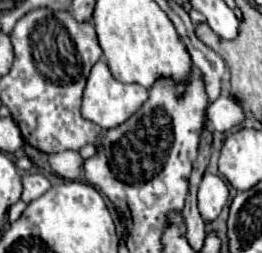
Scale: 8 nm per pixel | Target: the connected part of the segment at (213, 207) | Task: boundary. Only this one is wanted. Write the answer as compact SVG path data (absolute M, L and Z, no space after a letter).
M206 171L202 177L202 183L198 187L198 211L206 225L212 223L220 215L226 201L228 201L226 181L222 177Z

